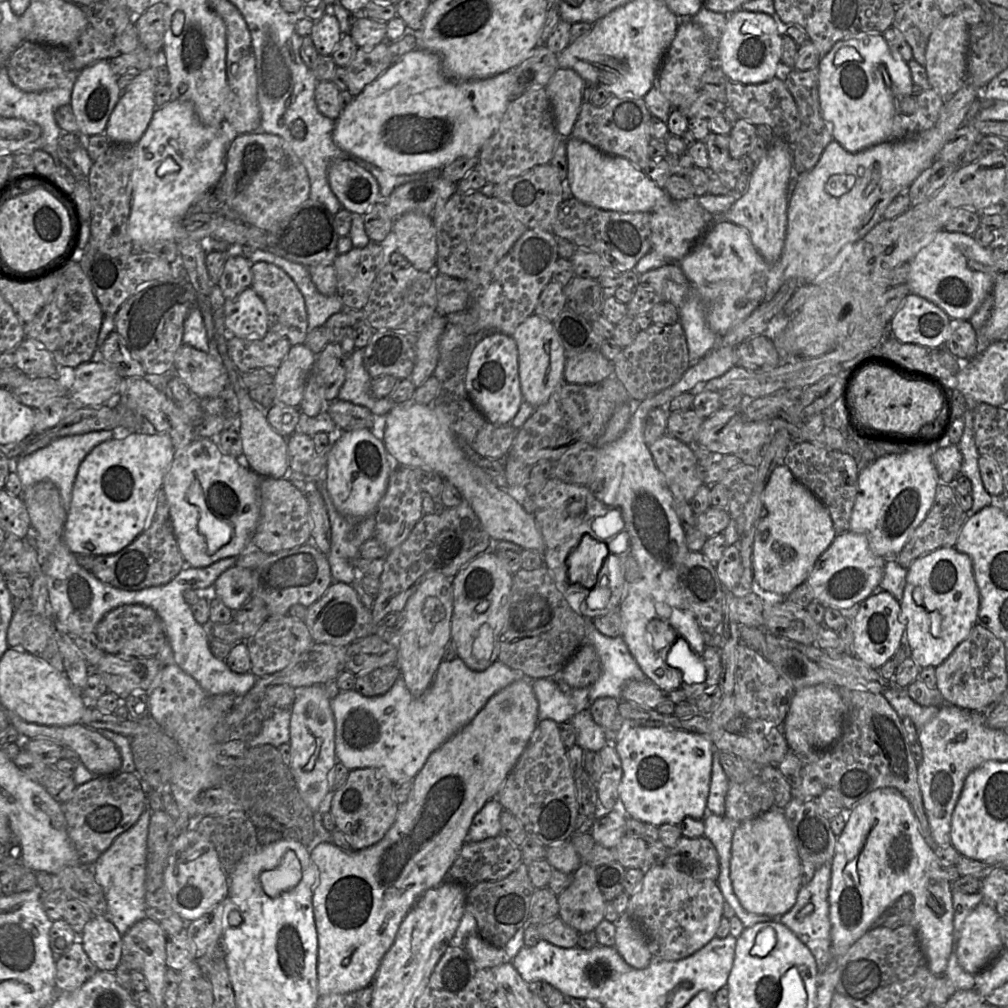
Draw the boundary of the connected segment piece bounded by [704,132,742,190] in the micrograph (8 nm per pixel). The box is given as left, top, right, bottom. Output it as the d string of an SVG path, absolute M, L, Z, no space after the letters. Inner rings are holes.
M710 132L704 142L708 150L709 169L728 189L734 190L742 171L740 160L730 155L730 136Z

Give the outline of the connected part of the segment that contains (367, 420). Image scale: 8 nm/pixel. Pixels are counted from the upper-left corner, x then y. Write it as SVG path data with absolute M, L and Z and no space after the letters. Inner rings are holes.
M334 399L327 403L326 411L339 430L351 431L361 428L371 430L376 417L365 406Z

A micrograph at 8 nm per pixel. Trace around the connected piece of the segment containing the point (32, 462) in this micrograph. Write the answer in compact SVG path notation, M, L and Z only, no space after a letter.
M100 430L58 438L34 453L17 459L16 473L24 489L43 480L52 481L58 488L64 508L68 511L72 490L81 462L93 448L110 439L121 439L132 433L128 430Z

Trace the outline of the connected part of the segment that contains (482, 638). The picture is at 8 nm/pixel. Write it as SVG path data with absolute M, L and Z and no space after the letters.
M487 551L472 559L452 578L453 615L451 638L455 644L457 656L472 670L483 671L498 661L500 636L510 616L510 602L513 575L495 551Z

